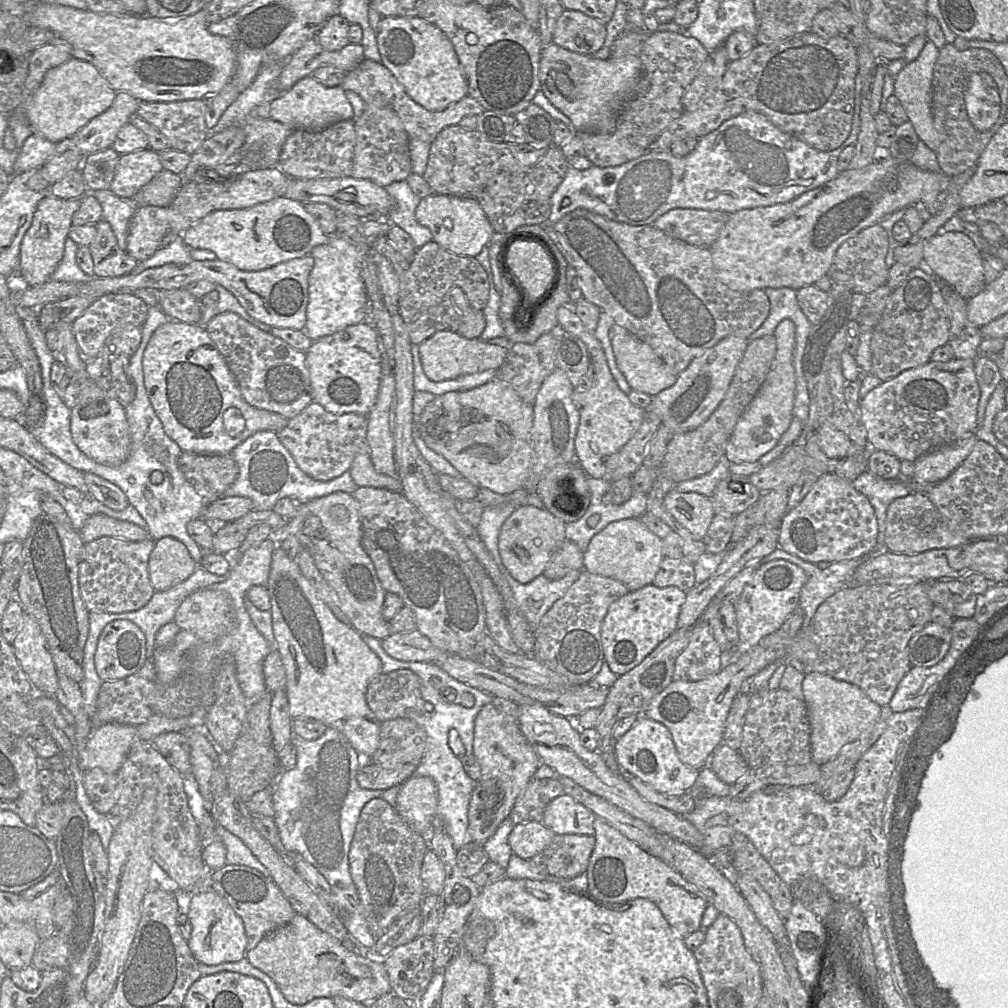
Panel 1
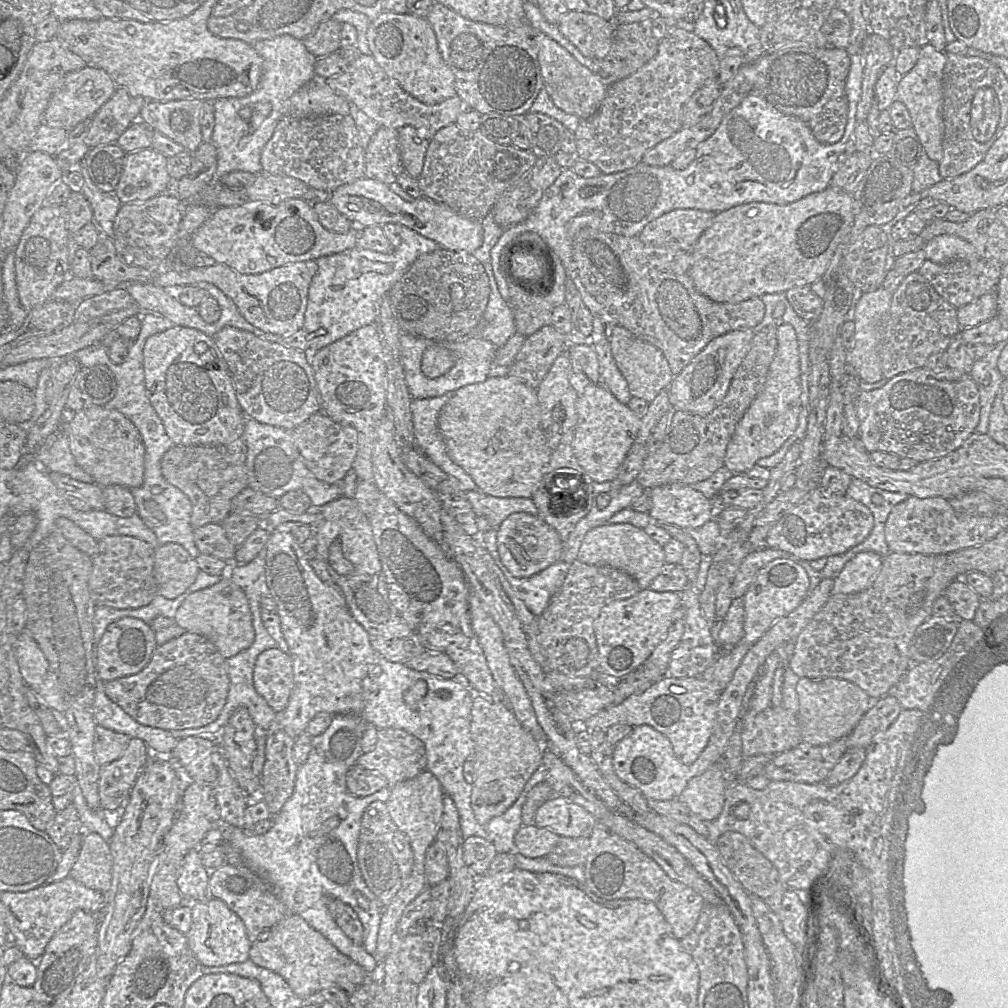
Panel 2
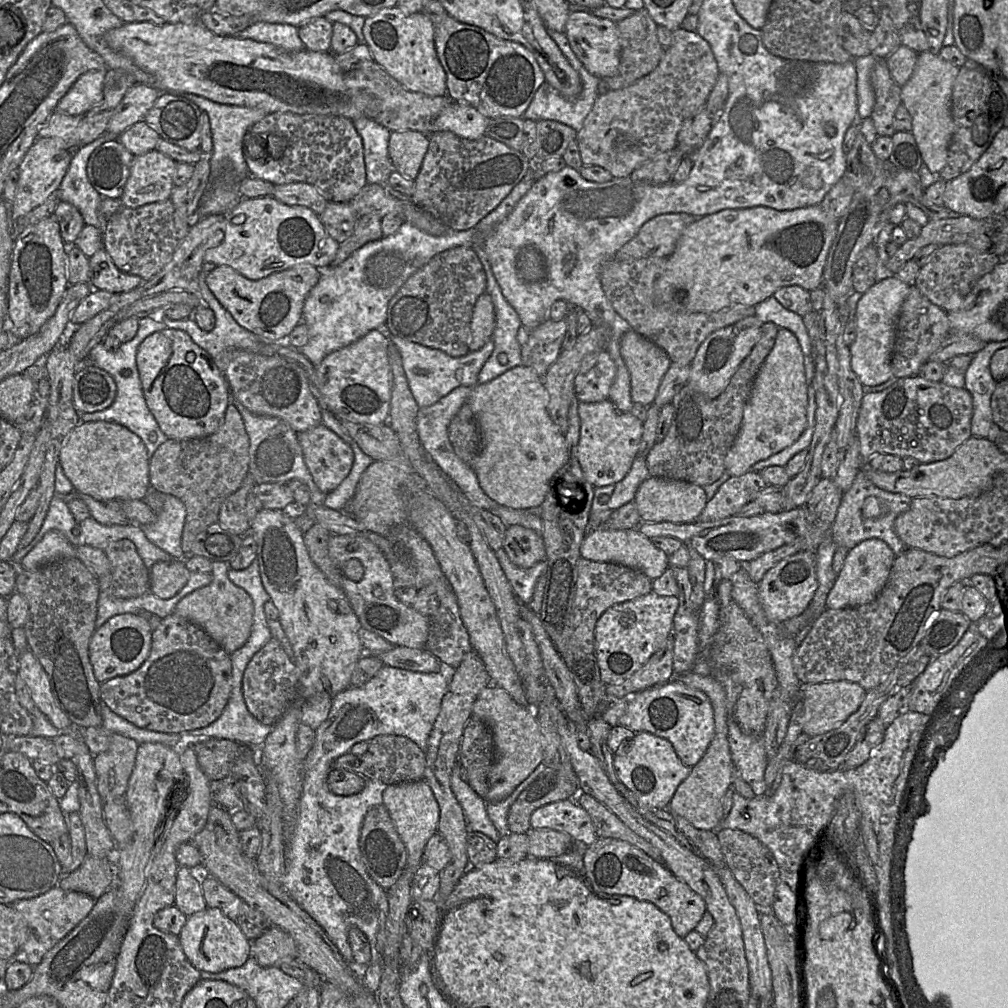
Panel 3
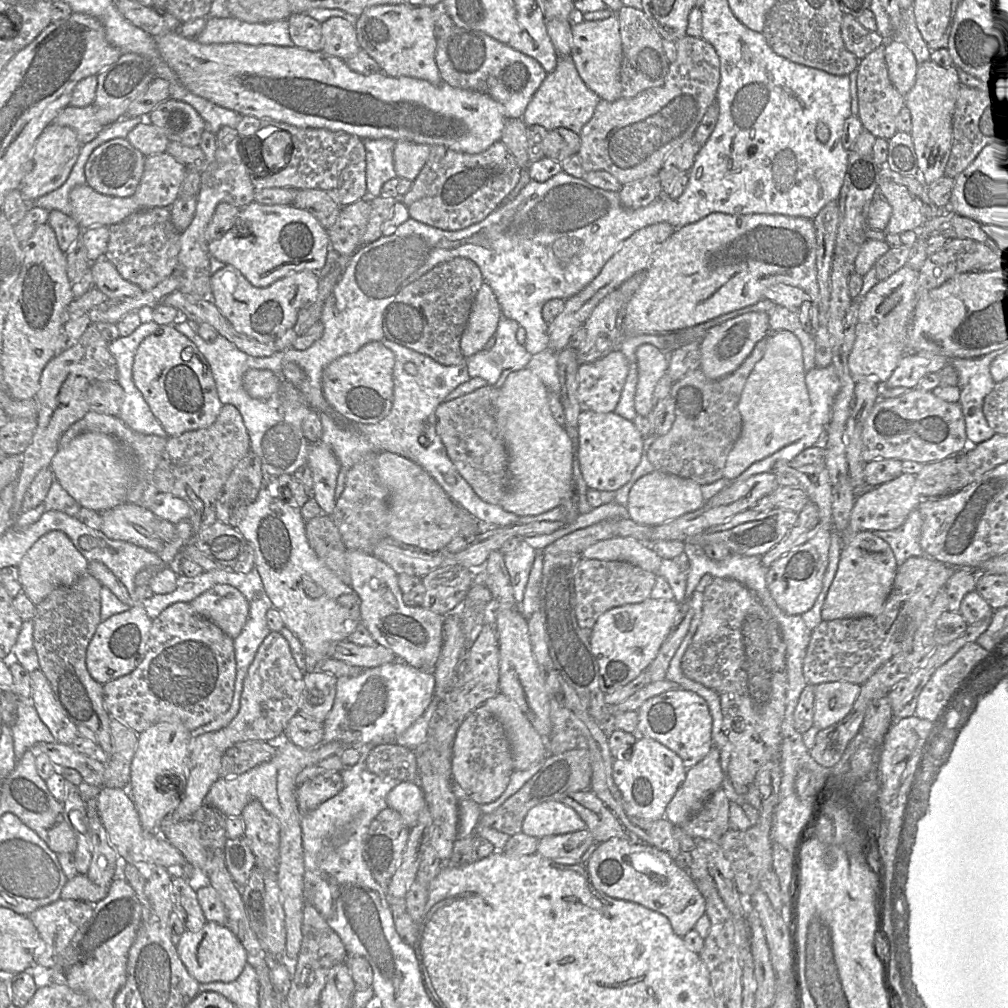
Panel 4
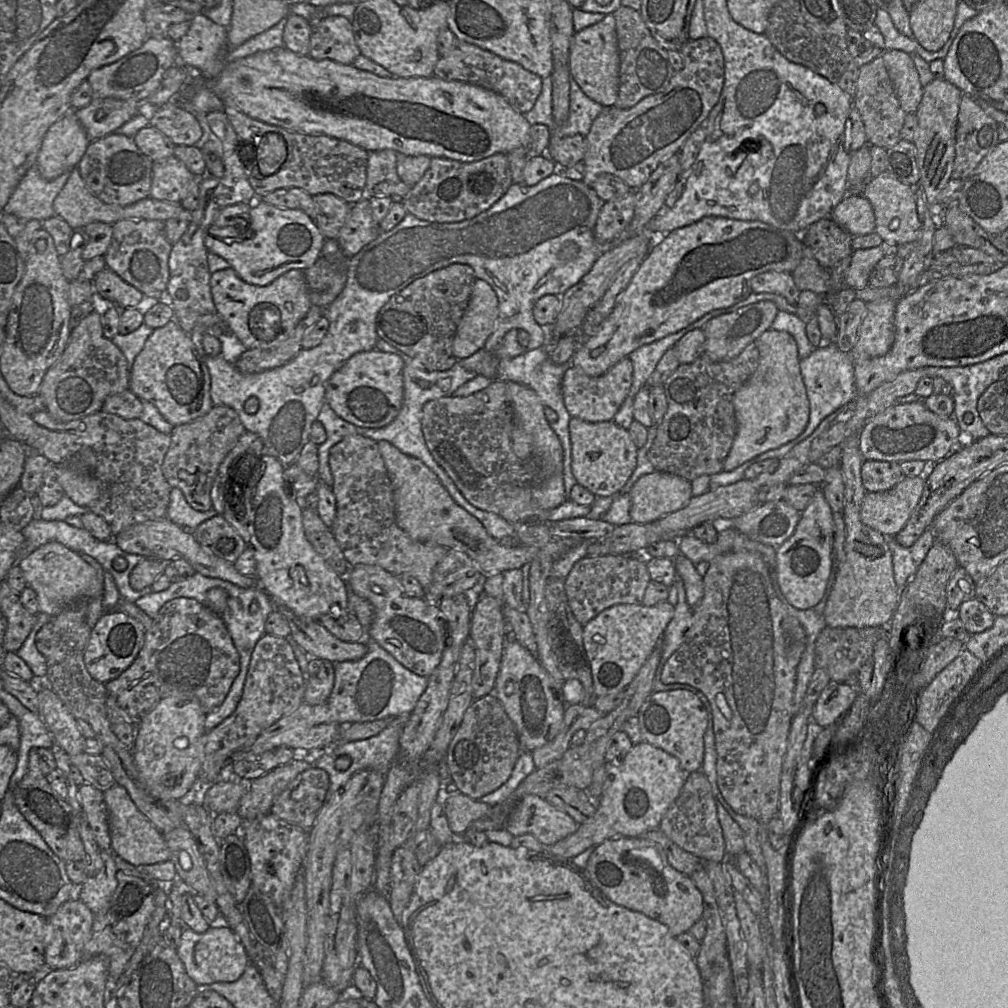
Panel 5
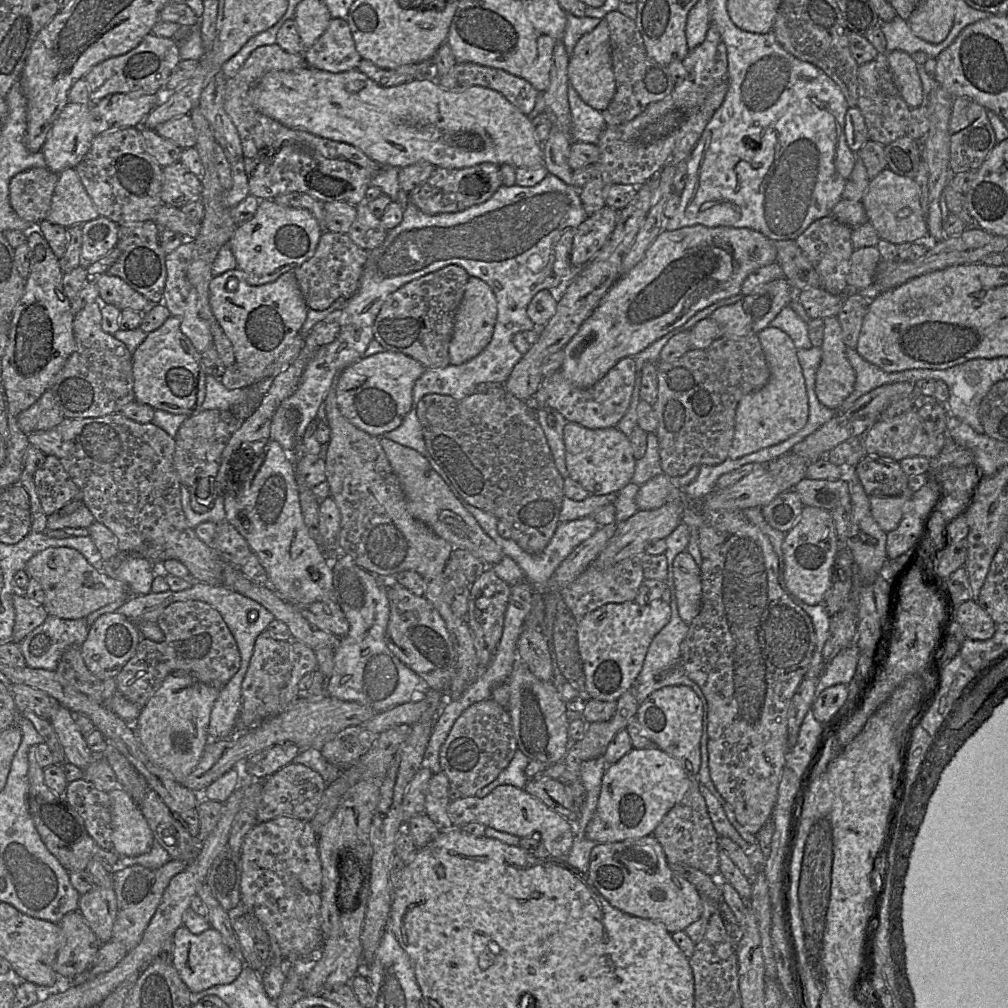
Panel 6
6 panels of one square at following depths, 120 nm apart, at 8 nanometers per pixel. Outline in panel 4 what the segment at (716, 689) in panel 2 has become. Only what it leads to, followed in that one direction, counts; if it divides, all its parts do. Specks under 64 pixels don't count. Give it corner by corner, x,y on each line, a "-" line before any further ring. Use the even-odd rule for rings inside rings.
669,690
647,699
638,709
637,731
676,752
688,769
700,762
713,745
712,717
707,702
695,692

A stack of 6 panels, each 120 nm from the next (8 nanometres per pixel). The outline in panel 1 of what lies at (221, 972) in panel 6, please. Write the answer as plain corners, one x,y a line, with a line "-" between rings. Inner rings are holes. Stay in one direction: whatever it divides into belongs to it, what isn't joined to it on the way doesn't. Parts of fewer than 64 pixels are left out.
214,890
191,893
188,917
192,925
188,946
199,963
218,965
237,962
246,956
247,936
242,919
225,898

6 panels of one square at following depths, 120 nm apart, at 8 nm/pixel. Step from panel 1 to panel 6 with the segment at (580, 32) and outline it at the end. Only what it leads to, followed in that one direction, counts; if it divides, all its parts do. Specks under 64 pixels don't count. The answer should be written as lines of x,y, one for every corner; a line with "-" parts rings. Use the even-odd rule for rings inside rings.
605,20
590,33
583,35
575,45
568,64
568,80
580,98
595,110
602,111
611,102
616,83
612,68
610,32

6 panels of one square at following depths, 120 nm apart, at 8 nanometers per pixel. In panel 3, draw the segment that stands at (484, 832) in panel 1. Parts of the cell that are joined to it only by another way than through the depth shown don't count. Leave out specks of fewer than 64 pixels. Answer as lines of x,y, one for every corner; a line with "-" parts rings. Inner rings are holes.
489,685
475,700
472,715
490,729
494,742
495,759
488,773
489,789
485,802
506,799
524,781
544,758
544,737
541,734
535,711
531,706
518,704
503,688

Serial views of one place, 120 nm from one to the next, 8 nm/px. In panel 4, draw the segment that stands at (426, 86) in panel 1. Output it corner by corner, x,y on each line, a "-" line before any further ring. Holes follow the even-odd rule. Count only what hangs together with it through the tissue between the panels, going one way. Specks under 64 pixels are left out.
404,3
366,8
354,26
360,49
372,57
380,66
381,72
388,76
413,77
432,84
443,83
435,61
435,8
411,8

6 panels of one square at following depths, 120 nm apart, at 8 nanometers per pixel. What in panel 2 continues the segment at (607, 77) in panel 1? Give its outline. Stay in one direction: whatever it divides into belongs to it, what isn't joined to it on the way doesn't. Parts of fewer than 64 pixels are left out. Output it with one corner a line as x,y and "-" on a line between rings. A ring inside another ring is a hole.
534,31
534,39
538,45
538,61
544,88
553,103
559,109
576,115
581,120
591,117
604,100
609,85
601,76
580,64
564,47
546,34

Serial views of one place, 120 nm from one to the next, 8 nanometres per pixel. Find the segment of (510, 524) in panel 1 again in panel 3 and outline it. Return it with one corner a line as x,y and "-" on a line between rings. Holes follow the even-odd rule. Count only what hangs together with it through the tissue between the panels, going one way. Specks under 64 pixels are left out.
521,525
506,528
502,547
510,561
520,568
531,568
540,561
546,561
542,535

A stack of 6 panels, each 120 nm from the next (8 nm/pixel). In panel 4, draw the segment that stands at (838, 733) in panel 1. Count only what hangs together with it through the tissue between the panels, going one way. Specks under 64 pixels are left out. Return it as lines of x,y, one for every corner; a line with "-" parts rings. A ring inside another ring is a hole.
834,681
815,685
813,724
819,730
842,720
860,693
859,684

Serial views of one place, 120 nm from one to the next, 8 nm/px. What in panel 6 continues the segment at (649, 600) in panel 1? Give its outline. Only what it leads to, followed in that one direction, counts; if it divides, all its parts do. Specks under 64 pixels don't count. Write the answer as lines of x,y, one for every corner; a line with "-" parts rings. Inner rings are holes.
661,599
647,605
608,603
578,620
577,643
590,699
617,701
638,676
653,637
669,622
671,608

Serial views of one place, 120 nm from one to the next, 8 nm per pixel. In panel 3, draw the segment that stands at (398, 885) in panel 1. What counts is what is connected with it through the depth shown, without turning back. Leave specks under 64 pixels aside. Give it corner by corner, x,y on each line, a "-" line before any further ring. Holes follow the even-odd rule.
384,804
374,806
366,813
359,846
370,877
384,890
389,889
407,866
407,849

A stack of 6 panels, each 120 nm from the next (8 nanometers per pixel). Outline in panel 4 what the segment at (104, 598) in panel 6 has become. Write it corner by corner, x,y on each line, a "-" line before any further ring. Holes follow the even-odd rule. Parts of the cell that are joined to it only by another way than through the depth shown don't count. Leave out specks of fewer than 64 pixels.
52,530
41,536
25,553
17,565
21,590
36,606
54,588
70,586
86,571
88,561
75,548
69,537
62,531

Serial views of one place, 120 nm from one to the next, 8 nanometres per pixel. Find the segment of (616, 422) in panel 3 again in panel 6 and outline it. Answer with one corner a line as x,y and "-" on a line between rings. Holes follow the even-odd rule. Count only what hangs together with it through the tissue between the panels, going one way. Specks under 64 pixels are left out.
568,422
564,427
563,439
569,477
590,495
616,493
631,482
636,460
629,438
616,427
589,429

